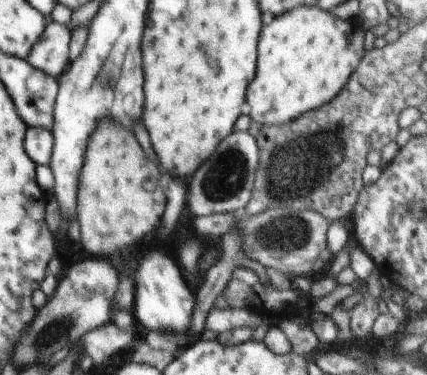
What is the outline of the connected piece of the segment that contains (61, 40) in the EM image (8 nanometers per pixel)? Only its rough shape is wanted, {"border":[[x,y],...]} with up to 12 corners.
{"border":[[48,20],[28,53],[34,69],[58,79],[69,66],[71,31]]}

